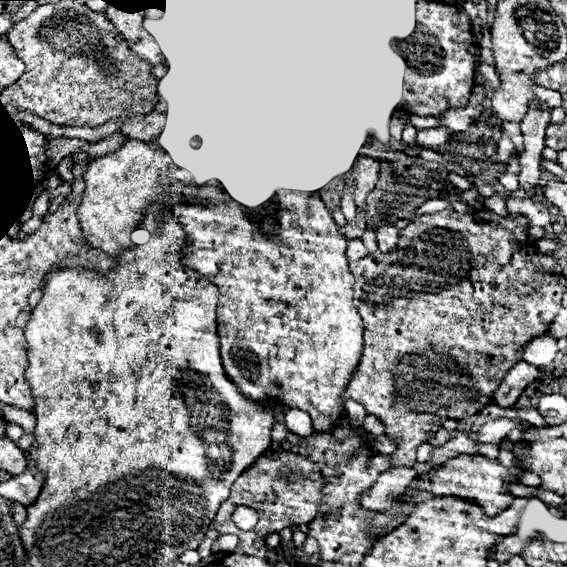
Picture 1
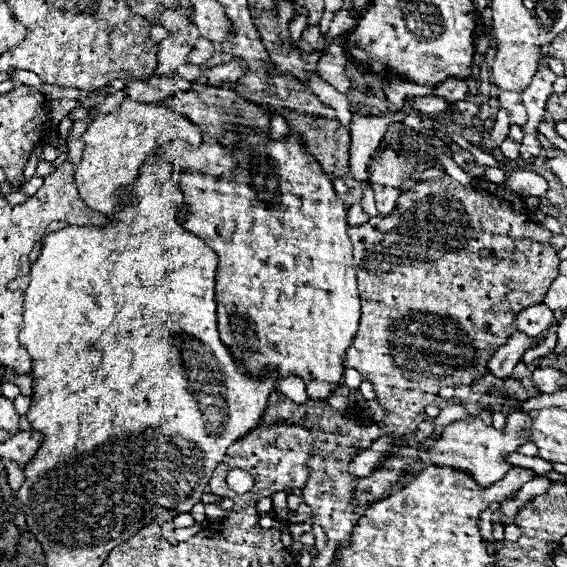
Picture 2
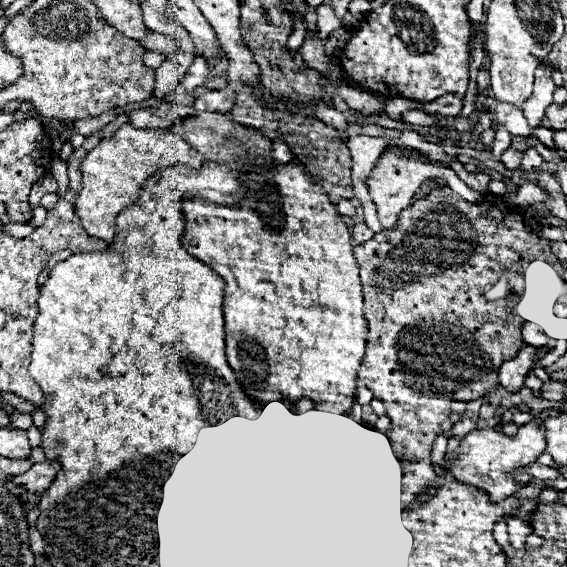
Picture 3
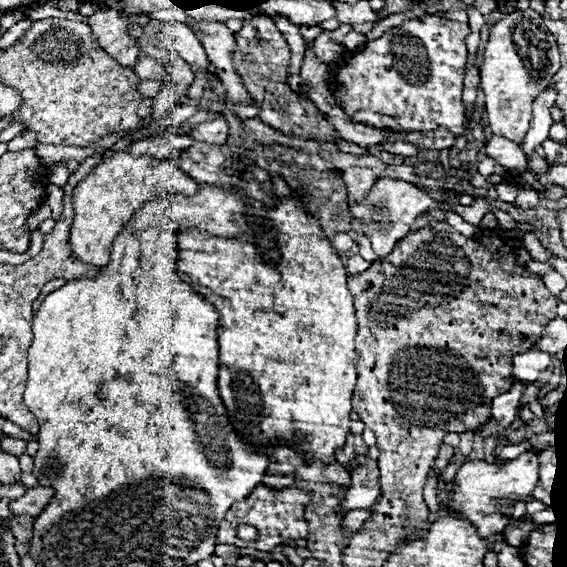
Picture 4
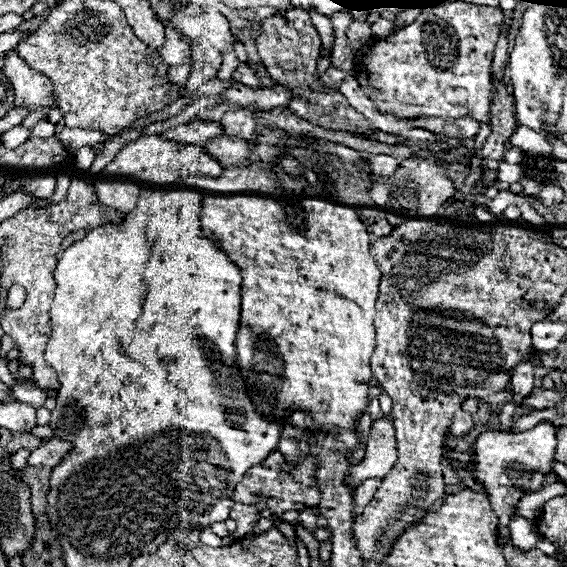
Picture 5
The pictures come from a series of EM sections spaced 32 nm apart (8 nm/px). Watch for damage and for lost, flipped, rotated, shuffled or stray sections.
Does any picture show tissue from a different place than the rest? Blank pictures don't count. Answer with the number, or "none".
none

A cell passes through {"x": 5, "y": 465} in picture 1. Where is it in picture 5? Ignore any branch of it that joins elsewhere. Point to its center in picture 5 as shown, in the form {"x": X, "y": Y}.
{"x": 14, "y": 416}

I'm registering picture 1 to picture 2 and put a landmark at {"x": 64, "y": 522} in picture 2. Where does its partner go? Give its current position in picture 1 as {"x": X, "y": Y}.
{"x": 70, "y": 560}

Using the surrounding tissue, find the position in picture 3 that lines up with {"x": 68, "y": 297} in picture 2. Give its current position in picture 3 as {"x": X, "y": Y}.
{"x": 76, "y": 326}

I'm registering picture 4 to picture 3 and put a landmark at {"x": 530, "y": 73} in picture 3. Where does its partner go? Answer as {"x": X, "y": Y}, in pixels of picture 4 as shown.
{"x": 526, "y": 105}

